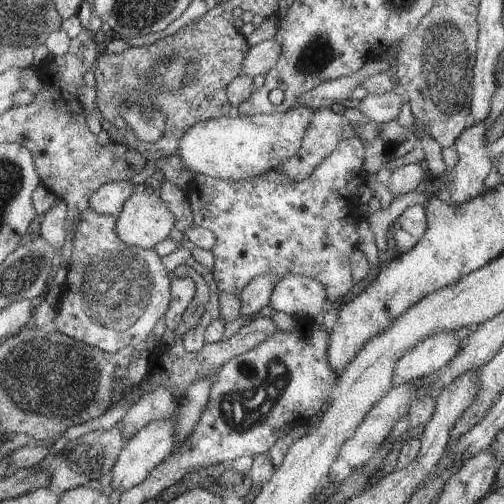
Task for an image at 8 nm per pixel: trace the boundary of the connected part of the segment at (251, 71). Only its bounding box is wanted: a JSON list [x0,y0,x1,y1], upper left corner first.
[242,37,282,78]

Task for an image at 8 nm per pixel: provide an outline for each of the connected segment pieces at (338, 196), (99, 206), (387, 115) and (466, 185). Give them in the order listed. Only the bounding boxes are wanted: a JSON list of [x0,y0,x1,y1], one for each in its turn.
[[185,137,368,305],[90,181,134,218],[359,93,404,125],[430,121,493,205]]

